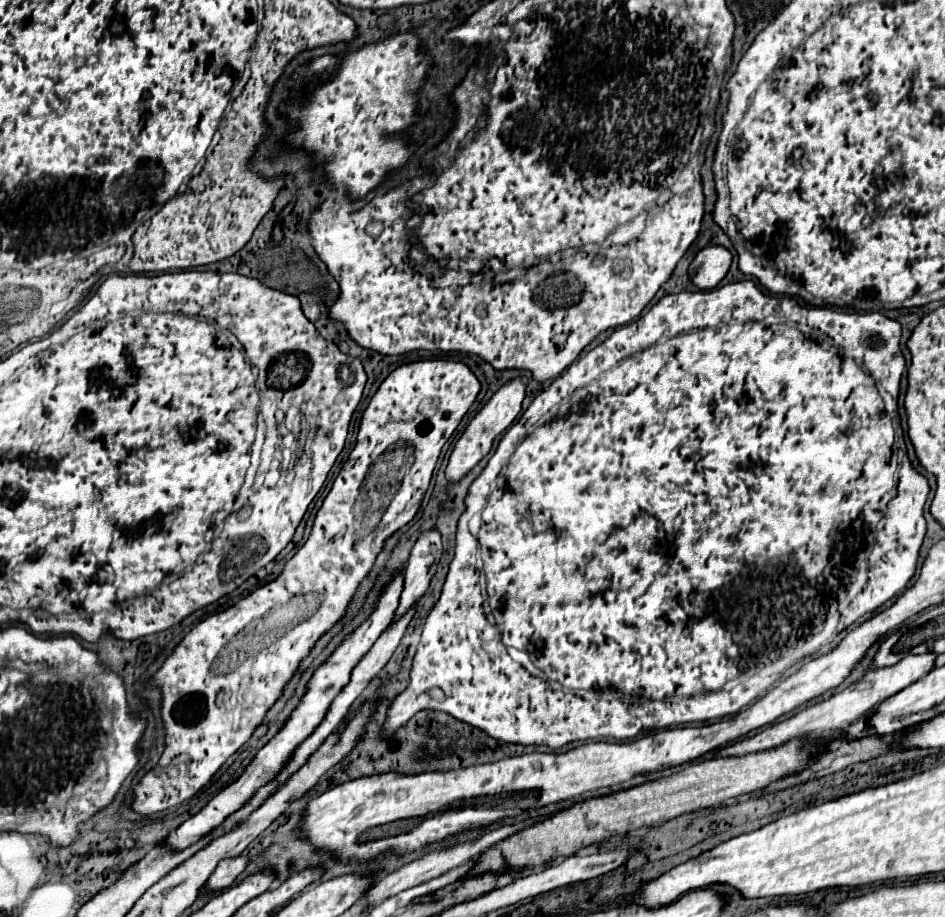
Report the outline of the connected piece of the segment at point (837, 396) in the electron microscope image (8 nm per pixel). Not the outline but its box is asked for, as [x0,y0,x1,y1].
[385,281,929,749]

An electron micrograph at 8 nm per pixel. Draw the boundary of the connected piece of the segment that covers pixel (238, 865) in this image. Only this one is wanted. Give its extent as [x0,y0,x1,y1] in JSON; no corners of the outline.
[201,855,249,891]

